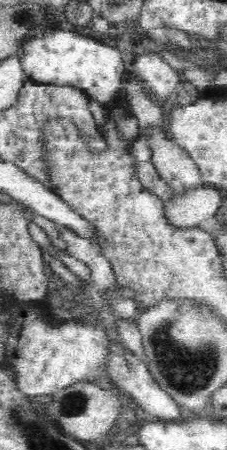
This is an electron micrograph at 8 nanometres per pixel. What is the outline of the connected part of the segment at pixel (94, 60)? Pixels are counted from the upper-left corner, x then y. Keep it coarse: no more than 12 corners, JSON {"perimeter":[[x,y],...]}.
{"perimeter":[[74,31],[26,42],[31,82],[103,104],[124,84],[120,50]]}

